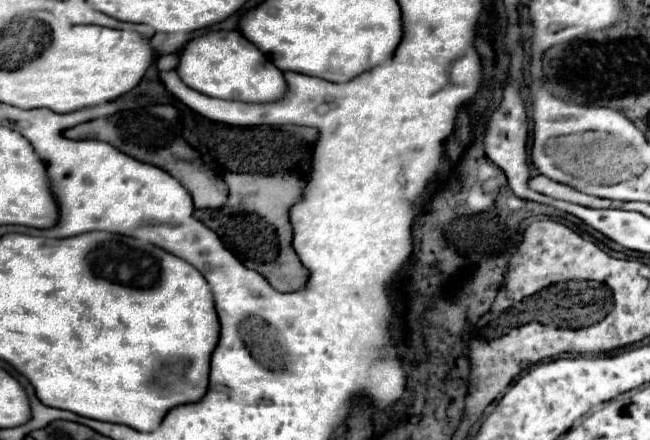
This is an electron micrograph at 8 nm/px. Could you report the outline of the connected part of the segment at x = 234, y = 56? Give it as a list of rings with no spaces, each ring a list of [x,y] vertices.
[[[212,31],[208,35],[196,37],[190,43],[186,43],[178,51],[178,55],[180,55],[180,63],[178,63],[176,71],[182,77],[182,81],[188,87],[192,87],[204,95],[210,95],[210,97],[232,99],[232,101],[242,101],[242,103],[274,103],[274,101],[282,99],[288,91],[284,73],[272,61],[268,61],[266,55],[254,43],[250,43],[240,31]]]

